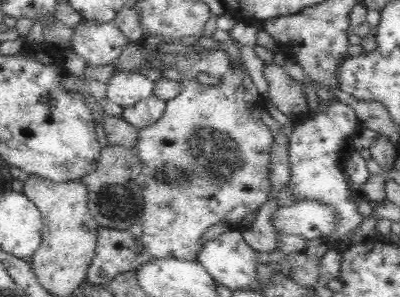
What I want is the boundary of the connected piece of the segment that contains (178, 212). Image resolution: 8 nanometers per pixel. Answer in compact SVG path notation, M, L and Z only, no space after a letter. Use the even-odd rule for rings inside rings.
M142 47L142 55L144 55L144 61L148 61L148 59L162 59L162 61L168 61L168 63L176 63L176 69L184 73L184 81L180 81L182 87L184 87L184 91L182 91L178 97L174 97L174 99L168 101L166 111L164 111L164 115L162 115L160 121L156 121L156 123L150 125L150 127L140 129L140 135L138 135L136 151L138 151L138 161L142 163L142 175L140 175L136 181L138 181L138 185L142 187L142 193L144 193L144 223L142 223L142 225L144 225L144 233L142 233L142 237L140 237L140 247L142 247L150 257L156 257L156 259L158 259L158 257L168 257L168 259L184 259L184 261L190 261L190 263L198 263L198 257L200 257L200 239L210 231L212 225L216 225L216 223L220 223L220 221L230 221L230 223L232 223L230 229L236 231L236 221L240 221L242 217L246 217L246 215L250 215L250 213L256 215L258 209L262 207L262 203L266 203L266 199L268 199L268 191L270 191L270 185L268 185L268 171L270 171L270 151L272 151L270 147L272 147L272 141L274 141L274 139L272 139L270 129L268 129L268 127L262 123L262 119L260 119L266 99L262 97L262 93L258 93L258 89L254 87L254 83L248 79L248 73L246 73L246 71L242 71L242 73L232 73L232 69L228 67L228 55L226 55L224 51L210 51L210 49L208 49L208 53L204 53L204 55L192 55L192 57L184 59L184 57L160 57L158 51L148 53L148 51L144 51L144 47ZM198 75L222 77L222 81L220 81L218 85L204 85L204 83L200 83ZM168 167L176 167L178 171L188 173L188 175L190 175L190 183L188 183L188 185L182 185L182 187L170 185L170 183L156 183L156 175L162 173L162 171L166 171Z

